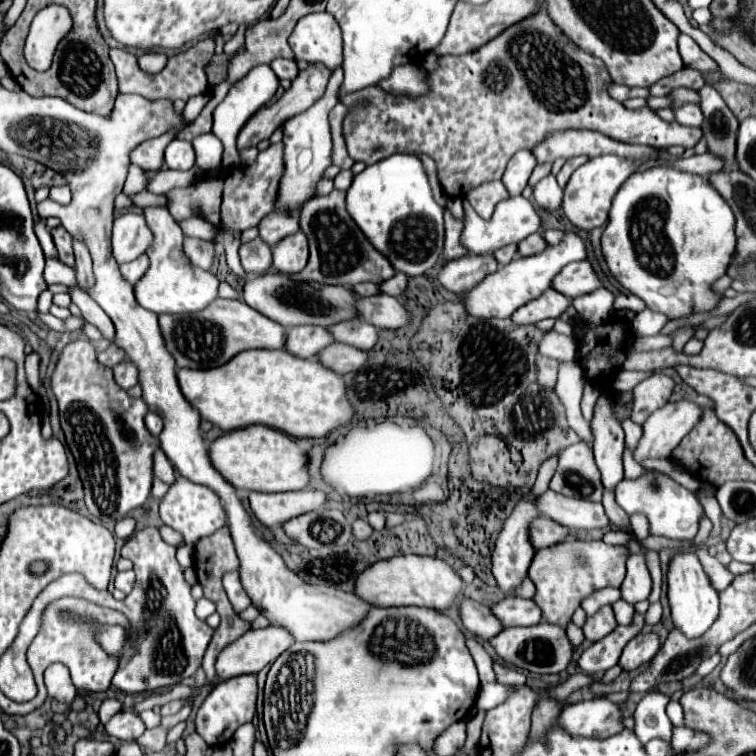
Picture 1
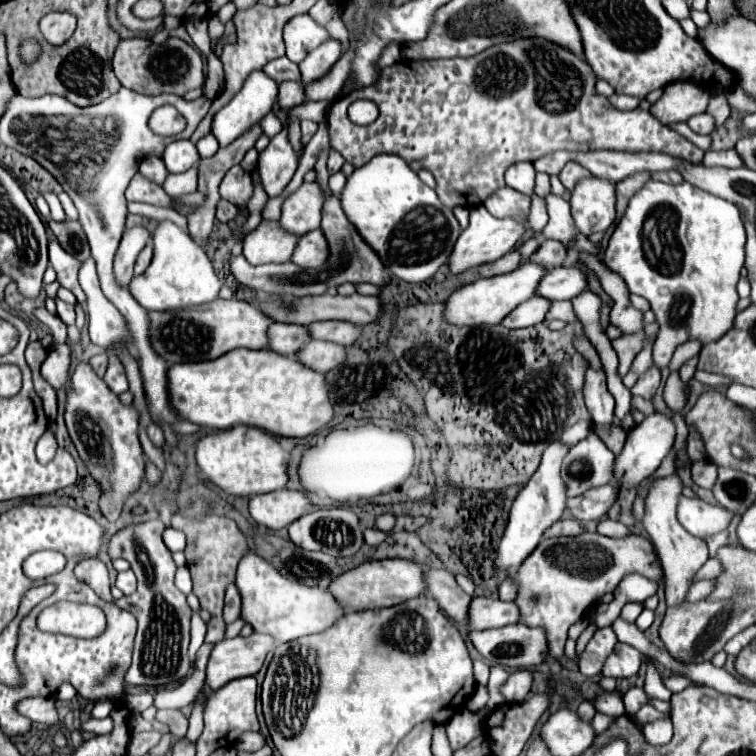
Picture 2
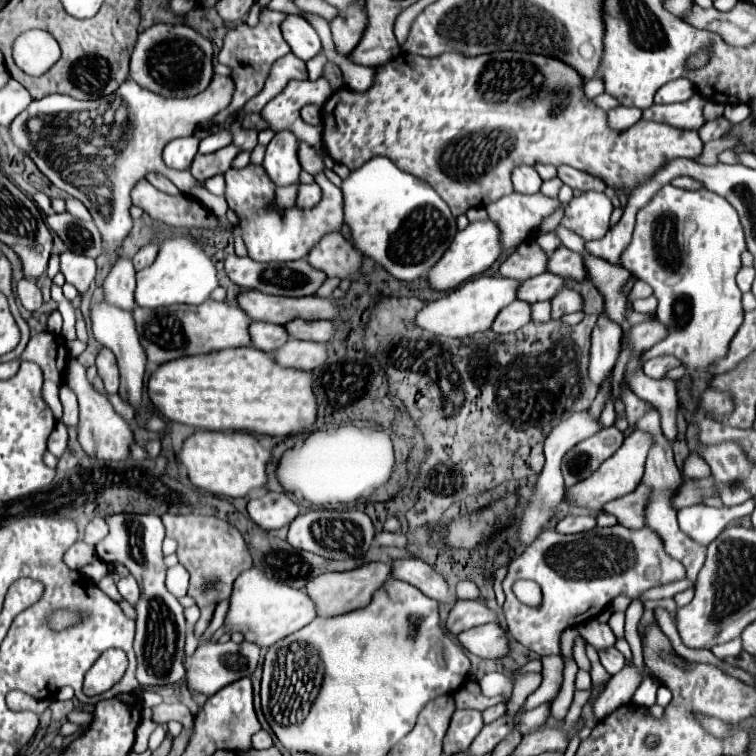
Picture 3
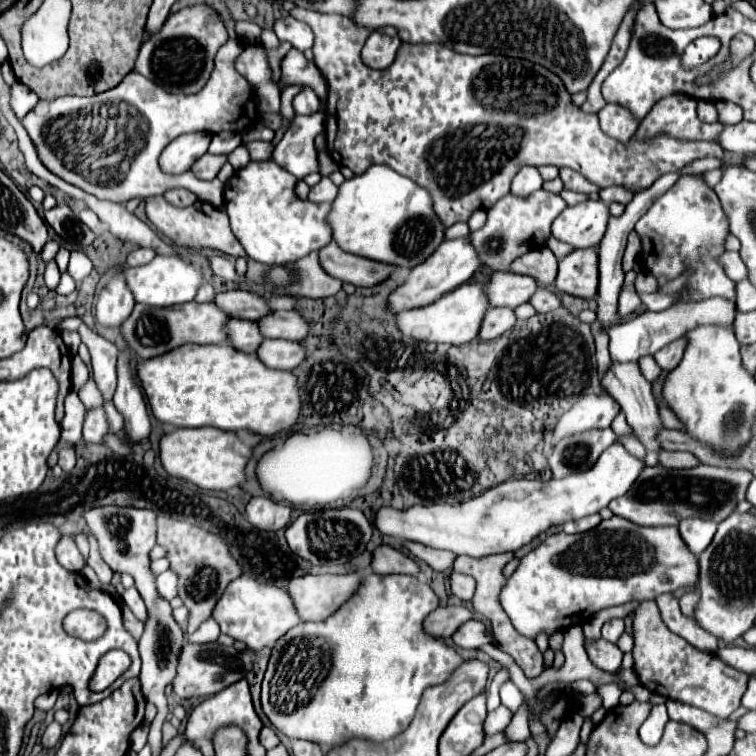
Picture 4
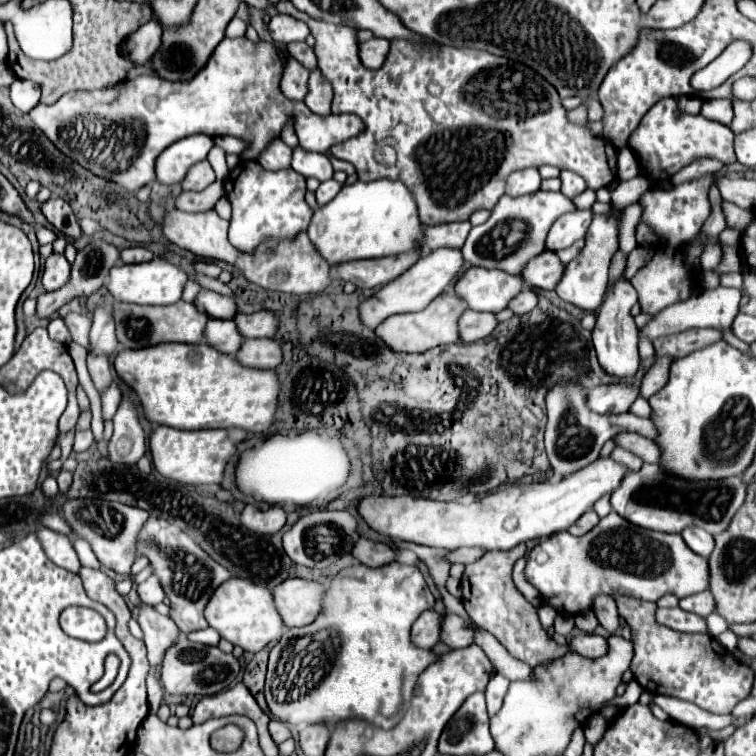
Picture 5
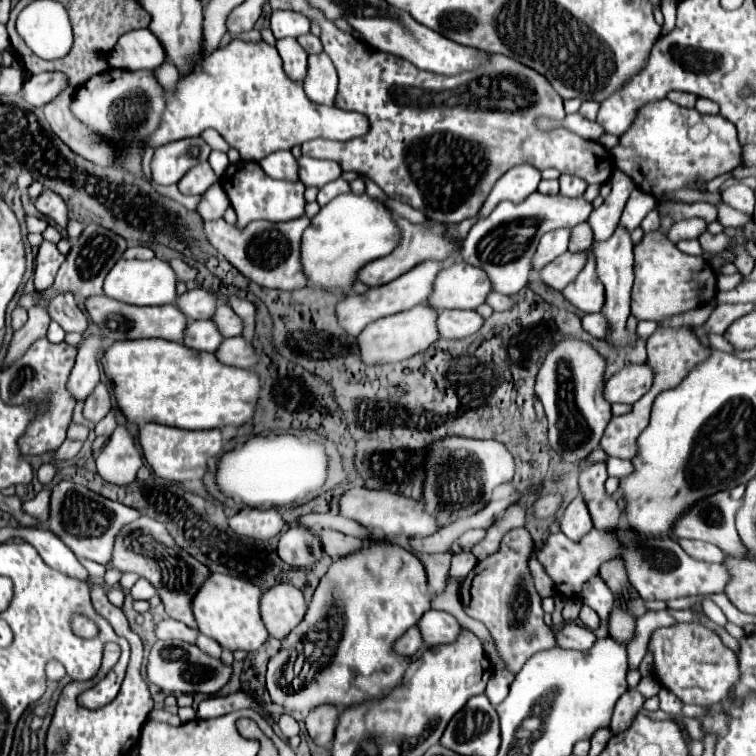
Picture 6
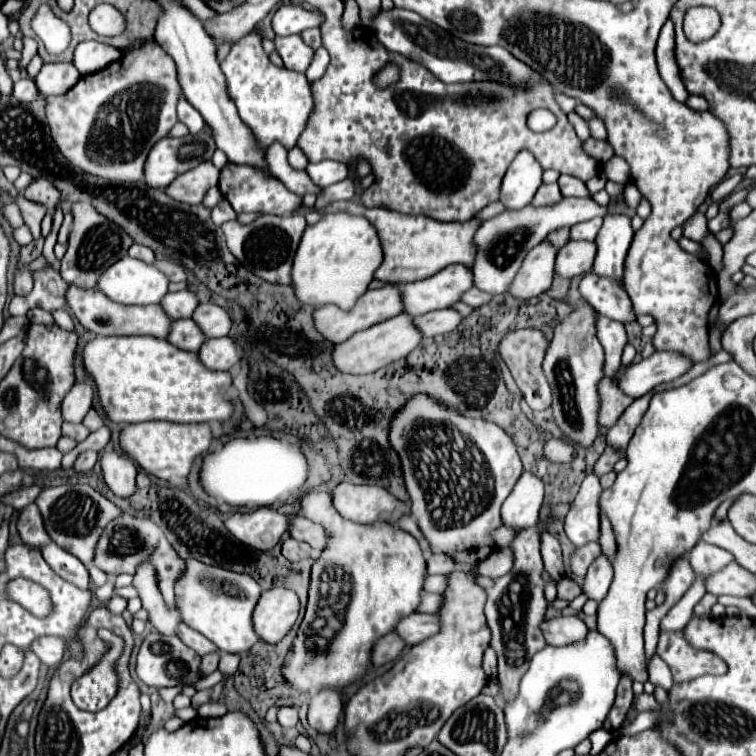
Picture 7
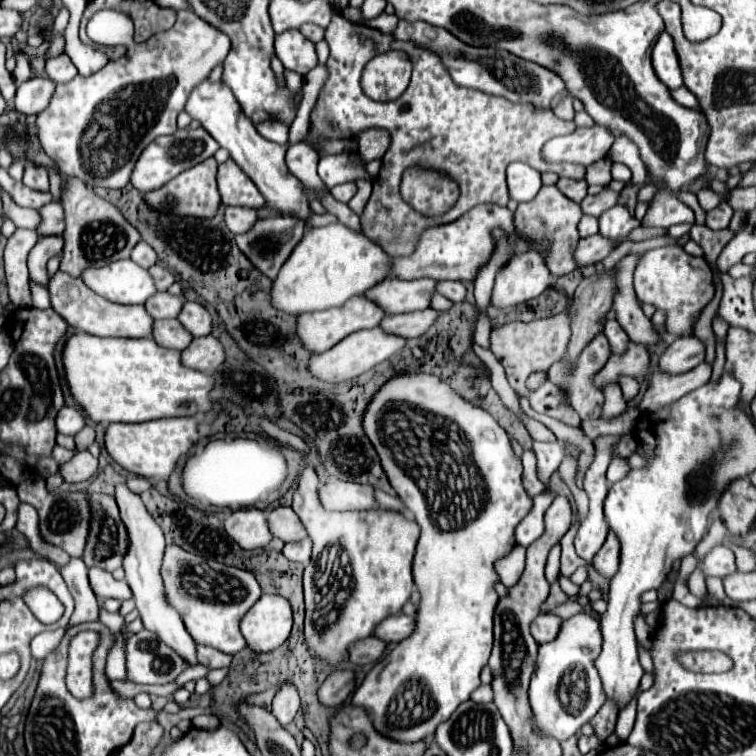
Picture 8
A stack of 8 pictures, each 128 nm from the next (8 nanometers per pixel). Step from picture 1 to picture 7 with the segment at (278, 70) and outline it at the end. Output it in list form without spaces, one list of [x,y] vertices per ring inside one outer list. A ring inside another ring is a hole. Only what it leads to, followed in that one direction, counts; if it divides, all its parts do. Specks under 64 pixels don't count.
[[[310,28],[310,30],[304,30],[302,34],[302,40],[308,44],[308,46],[312,46],[314,50],[316,48],[320,48],[322,46],[322,38],[320,38],[320,28]]]

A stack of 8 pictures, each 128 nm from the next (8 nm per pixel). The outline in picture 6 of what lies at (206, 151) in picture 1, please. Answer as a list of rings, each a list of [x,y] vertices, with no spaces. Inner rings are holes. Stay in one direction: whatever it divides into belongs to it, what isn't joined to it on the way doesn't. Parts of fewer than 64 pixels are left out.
[[[212,152],[210,158],[208,158],[208,162],[210,162],[210,166],[214,168],[214,172],[216,172],[218,176],[222,176],[224,170],[228,168],[228,156],[226,156],[224,152]]]

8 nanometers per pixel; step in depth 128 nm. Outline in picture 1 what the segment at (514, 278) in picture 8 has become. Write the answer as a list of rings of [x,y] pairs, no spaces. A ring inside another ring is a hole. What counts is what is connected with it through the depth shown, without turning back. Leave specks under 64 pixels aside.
[[[606,154],[606,156],[598,156],[594,160],[588,160],[584,166],[580,166],[572,178],[568,180],[566,188],[564,188],[564,202],[562,202],[562,210],[566,214],[566,218],[580,230],[594,230],[594,228],[600,228],[608,222],[608,212],[610,212],[610,206],[612,206],[612,198],[614,194],[618,192],[618,188],[638,170],[640,166],[630,162],[630,160],[624,160],[624,158],[618,158],[618,156],[612,156],[612,154]]]

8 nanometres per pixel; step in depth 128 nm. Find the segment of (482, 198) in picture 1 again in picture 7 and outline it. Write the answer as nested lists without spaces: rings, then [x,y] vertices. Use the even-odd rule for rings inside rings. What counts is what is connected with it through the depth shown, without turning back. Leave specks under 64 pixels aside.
[[[564,198],[556,206],[546,206],[546,208],[534,208],[526,206],[522,210],[506,210],[490,220],[486,220],[476,236],[474,242],[478,246],[476,262],[474,262],[474,286],[482,292],[488,292],[492,296],[504,294],[510,282],[514,280],[524,256],[540,244],[550,232],[564,228],[564,226],[574,226],[578,222],[592,220],[596,216],[604,216],[606,206],[596,204],[592,198]]]

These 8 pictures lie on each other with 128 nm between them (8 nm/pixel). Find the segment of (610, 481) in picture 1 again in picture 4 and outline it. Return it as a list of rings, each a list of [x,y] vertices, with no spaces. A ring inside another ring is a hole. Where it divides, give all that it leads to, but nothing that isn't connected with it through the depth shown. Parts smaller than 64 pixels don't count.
[[[702,158],[702,160],[696,160],[692,162],[690,166],[686,166],[682,172],[670,172],[670,174],[662,174],[662,178],[658,178],[654,182],[654,186],[646,188],[644,192],[638,192],[634,194],[632,202],[626,206],[624,214],[622,216],[610,216],[610,222],[606,226],[606,234],[602,238],[602,242],[598,244],[598,256],[600,256],[600,286],[598,286],[598,320],[596,324],[600,328],[610,328],[612,324],[618,324],[622,322],[616,314],[616,308],[618,308],[618,294],[620,294],[620,288],[622,288],[622,282],[624,282],[624,270],[622,270],[622,256],[624,256],[624,248],[626,248],[626,238],[628,234],[634,230],[634,224],[638,222],[638,218],[642,218],[642,214],[646,214],[646,210],[650,208],[650,204],[654,202],[654,198],[658,198],[662,192],[666,192],[682,174],[692,174],[692,172],[708,172],[708,170],[716,170],[716,168],[722,168],[722,162],[716,160],[716,158]]]

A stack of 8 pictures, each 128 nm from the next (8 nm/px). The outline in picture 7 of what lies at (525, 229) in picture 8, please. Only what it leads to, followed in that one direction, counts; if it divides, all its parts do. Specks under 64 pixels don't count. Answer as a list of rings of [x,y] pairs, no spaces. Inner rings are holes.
[[[542,184],[532,200],[532,206],[554,206],[554,202],[560,202],[562,194],[558,184]],[[570,228],[566,230],[554,230],[554,234],[550,234],[550,238],[546,238],[544,242],[550,242],[552,246],[558,246],[558,250],[562,246],[566,246],[566,242],[570,240]]]

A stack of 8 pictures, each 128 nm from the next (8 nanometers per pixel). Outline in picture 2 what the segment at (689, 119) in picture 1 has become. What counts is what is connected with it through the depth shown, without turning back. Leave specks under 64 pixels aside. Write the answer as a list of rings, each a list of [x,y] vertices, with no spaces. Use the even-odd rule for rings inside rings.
[[[698,114],[694,118],[690,118],[688,126],[696,132],[696,134],[712,134],[714,126],[714,118],[710,118],[710,114]]]

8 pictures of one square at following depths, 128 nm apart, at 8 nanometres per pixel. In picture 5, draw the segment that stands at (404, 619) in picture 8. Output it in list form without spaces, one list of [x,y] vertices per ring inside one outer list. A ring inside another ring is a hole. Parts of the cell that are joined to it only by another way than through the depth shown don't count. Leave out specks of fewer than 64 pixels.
[[[446,614],[446,616],[442,616],[440,642],[444,642],[450,648],[464,648],[474,642],[474,632],[464,618],[460,618],[456,614]]]

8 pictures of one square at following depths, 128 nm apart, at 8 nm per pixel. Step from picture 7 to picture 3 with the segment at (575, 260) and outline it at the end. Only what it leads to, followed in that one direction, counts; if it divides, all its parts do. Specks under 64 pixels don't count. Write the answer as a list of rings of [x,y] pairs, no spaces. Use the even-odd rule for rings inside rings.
[[[532,240],[518,246],[500,266],[500,274],[514,280],[524,280],[546,272],[548,254]]]

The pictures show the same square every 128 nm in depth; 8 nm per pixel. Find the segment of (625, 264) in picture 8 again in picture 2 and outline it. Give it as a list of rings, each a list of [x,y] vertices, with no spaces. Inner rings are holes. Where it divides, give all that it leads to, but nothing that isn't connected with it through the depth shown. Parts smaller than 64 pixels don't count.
[[[542,240],[540,250],[532,254],[530,260],[538,262],[540,266],[546,266],[546,270],[558,268],[558,266],[564,266],[566,262],[566,248],[556,240]]]

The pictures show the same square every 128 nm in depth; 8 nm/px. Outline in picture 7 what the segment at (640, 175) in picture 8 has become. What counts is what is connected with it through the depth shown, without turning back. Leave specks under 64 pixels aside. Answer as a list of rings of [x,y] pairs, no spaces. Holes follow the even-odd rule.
[[[628,182],[628,184],[626,184],[626,188],[624,188],[624,198],[626,198],[626,204],[628,204],[630,208],[636,208],[636,206],[638,206],[642,194],[640,194],[640,190],[636,188],[634,182]]]

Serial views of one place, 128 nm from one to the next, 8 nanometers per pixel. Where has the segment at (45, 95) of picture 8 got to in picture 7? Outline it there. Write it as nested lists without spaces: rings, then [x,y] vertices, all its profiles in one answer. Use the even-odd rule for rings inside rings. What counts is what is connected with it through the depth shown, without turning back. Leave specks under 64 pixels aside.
[[[24,78],[24,80],[14,82],[14,98],[18,98],[20,102],[36,102],[42,98],[42,94],[38,94],[34,80]]]

